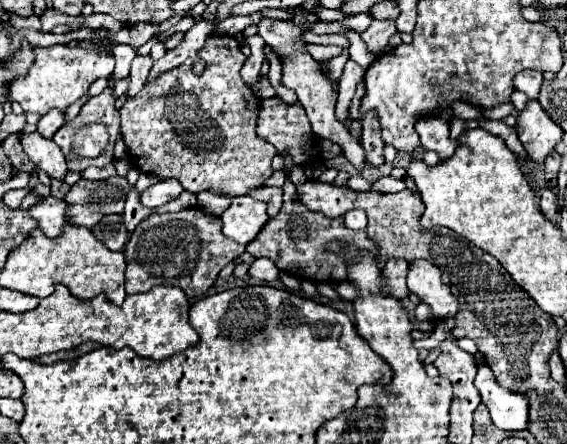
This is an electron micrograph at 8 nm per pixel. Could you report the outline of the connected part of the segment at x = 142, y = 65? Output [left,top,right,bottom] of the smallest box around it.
[127,54,153,96]

